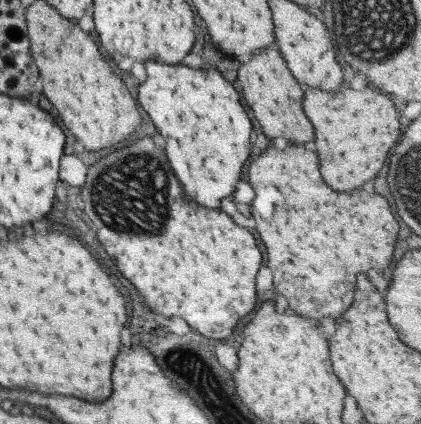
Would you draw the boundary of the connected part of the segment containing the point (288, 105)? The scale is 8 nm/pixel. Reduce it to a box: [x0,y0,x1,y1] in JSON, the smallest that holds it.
[238,48,314,144]

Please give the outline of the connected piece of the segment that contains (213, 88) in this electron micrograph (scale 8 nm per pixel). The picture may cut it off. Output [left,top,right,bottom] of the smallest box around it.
[138,60,252,208]

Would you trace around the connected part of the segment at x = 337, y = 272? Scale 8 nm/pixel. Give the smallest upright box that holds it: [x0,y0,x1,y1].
[248,146,400,338]

